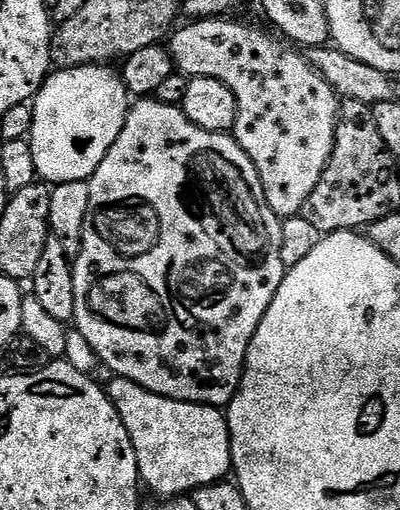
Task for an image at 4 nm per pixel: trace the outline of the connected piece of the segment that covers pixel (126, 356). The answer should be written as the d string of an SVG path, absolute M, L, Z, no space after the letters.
M138 98L131 103L120 138L112 142L112 150L100 162L88 181L90 201L88 218L84 222L84 238L80 254L73 257L74 293L76 310L73 323L86 339L86 344L111 368L114 376L123 376L136 386L144 386L152 394L172 398L189 404L207 404L209 408L225 409L236 394L242 380L242 367L248 354L248 346L272 302L276 290L280 290L287 268L280 262L280 230L282 220L268 206L264 198L264 186L252 166L252 158L234 141L233 135L212 130L200 130L196 122L188 122L181 107L165 104L156 98Z

